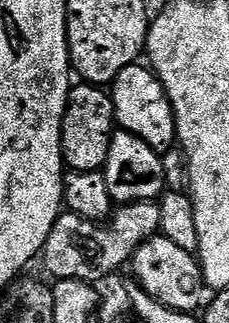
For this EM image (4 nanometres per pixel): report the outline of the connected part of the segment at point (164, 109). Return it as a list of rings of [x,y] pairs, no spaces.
[[[145,64],[129,65],[117,76],[110,87],[110,100],[113,103],[115,124],[123,131],[133,134],[138,140],[153,148],[159,155],[175,146],[177,133],[175,131],[175,113],[171,103],[158,81],[158,76]]]

